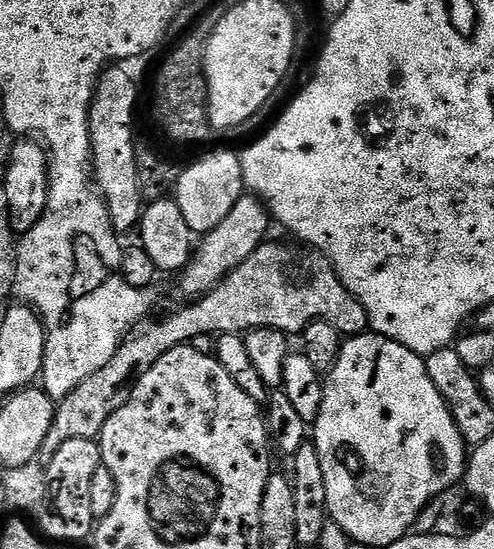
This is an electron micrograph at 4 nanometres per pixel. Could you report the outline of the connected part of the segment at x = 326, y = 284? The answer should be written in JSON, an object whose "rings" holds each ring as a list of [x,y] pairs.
{"rings":[[[272,242],[261,243],[258,249],[254,249],[254,253],[250,253],[250,257],[246,257],[246,261],[242,265],[235,267],[208,294],[200,296],[195,301],[185,302],[183,304],[185,307],[170,312],[165,319],[149,317],[135,323],[128,331],[128,336],[120,343],[118,353],[114,353],[114,357],[110,357],[110,361],[106,361],[106,365],[102,365],[102,369],[98,369],[98,373],[94,373],[94,377],[86,377],[86,381],[82,381],[82,385],[78,385],[65,399],[57,402],[54,425],[50,425],[50,433],[46,433],[46,441],[42,441],[42,449],[38,456],[39,462],[44,465],[48,464],[54,457],[54,453],[58,453],[58,449],[62,449],[62,445],[66,445],[66,441],[96,439],[108,418],[118,409],[122,409],[122,405],[126,405],[131,384],[146,374],[170,349],[191,344],[193,341],[200,341],[196,339],[202,338],[203,335],[212,335],[212,337],[224,334],[239,335],[254,329],[269,327],[278,329],[283,335],[295,337],[319,319],[334,325],[334,329],[338,329],[338,333],[342,337],[363,335],[369,330],[368,314],[366,309],[362,309],[362,301],[358,297],[354,297],[354,293],[350,293],[350,289],[346,289],[346,285],[338,277],[336,268],[323,255],[312,253],[309,259],[301,261],[299,287],[295,277],[292,276],[292,266],[296,263],[295,253],[280,243]]]}

